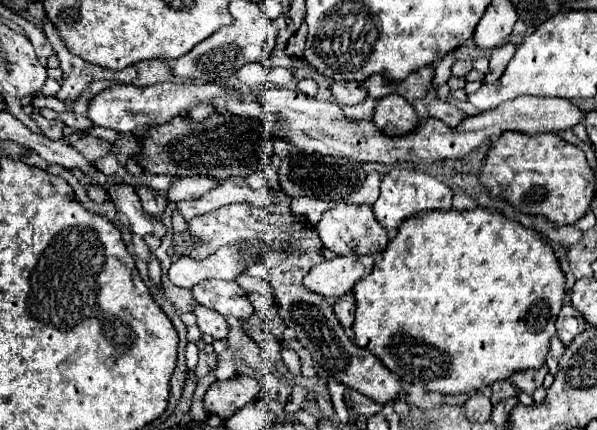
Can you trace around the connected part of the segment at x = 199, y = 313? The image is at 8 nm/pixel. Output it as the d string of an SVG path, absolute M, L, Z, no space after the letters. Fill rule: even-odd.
M196 306L194 314L198 318L198 328L202 334L210 334L214 340L224 340L228 334L228 324L226 318L220 316L218 312L212 312L210 308L204 306Z

